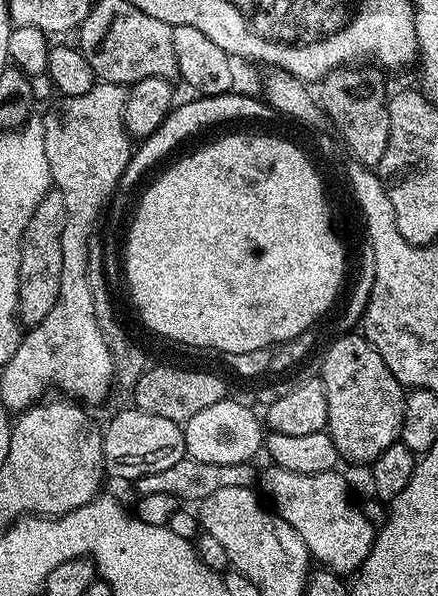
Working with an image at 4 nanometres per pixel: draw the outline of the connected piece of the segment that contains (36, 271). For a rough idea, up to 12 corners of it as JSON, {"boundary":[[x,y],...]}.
{"boundary":[[53,187],[23,231],[22,326],[57,302],[67,207]]}

